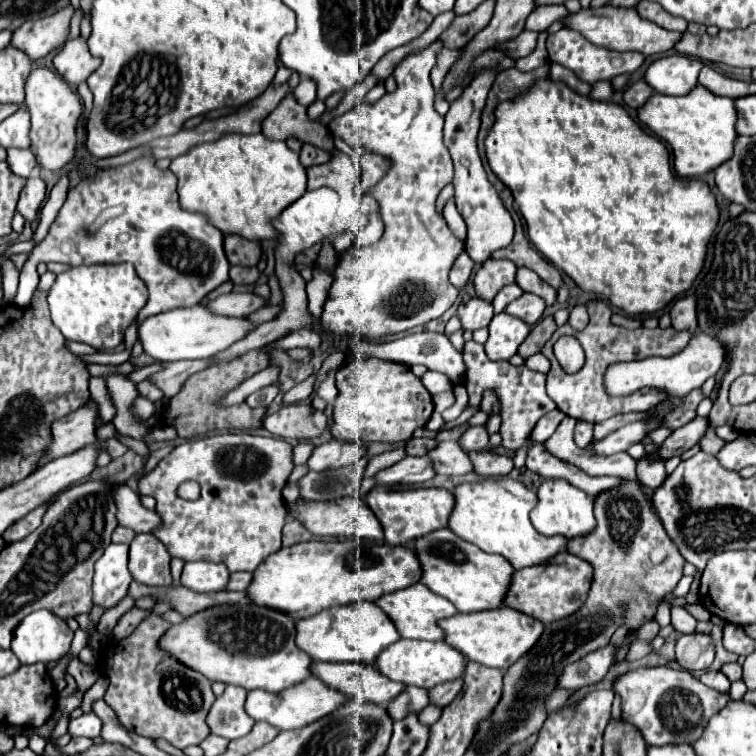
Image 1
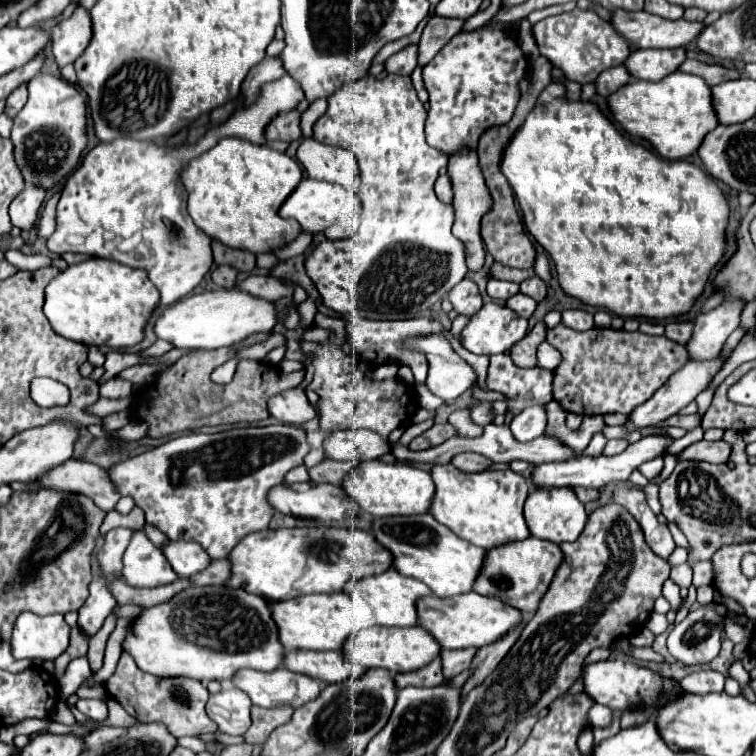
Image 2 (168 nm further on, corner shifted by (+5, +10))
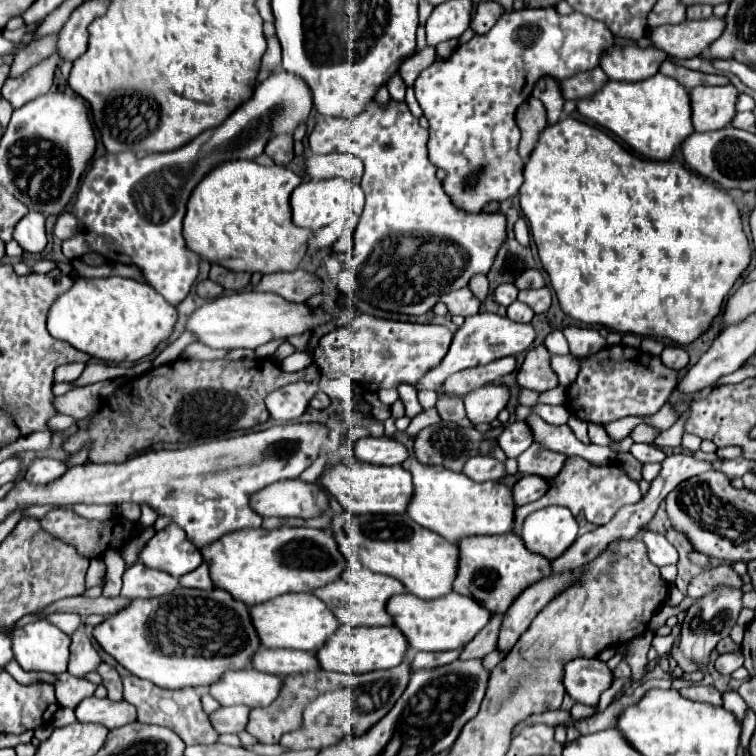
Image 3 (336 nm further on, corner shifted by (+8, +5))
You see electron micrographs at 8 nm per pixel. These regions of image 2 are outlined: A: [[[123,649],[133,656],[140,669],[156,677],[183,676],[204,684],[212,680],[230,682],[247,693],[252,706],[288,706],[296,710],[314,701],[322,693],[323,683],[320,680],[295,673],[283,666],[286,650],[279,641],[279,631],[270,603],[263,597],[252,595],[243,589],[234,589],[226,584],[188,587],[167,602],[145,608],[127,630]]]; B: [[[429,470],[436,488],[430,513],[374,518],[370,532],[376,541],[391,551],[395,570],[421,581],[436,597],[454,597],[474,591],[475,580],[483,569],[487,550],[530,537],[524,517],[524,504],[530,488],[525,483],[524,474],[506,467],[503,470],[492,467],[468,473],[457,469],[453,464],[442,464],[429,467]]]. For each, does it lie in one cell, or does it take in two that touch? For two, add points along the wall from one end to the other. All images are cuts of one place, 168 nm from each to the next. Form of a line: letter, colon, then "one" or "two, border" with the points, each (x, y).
A: two, border (282, 666), (270, 671), (241, 668), (230, 681)
B: two, border (429, 513), (462, 538), (481, 547), (485, 552)

